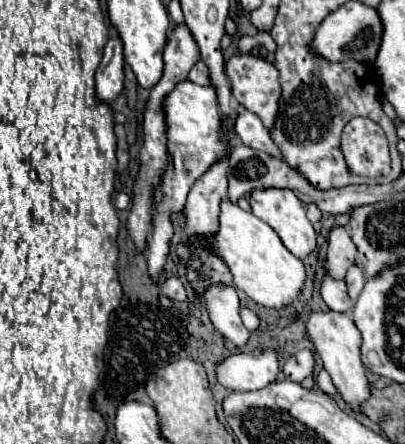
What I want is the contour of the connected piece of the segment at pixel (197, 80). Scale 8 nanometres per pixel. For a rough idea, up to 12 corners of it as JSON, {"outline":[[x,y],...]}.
{"outline":[[202,60],[194,64],[188,80],[210,86],[210,72]]}

